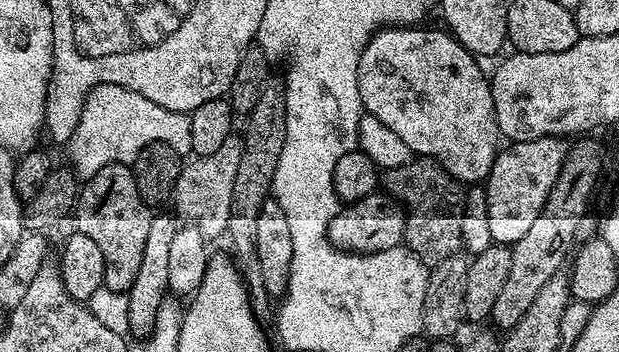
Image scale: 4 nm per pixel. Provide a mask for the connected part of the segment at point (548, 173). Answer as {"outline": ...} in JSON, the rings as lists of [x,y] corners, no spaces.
{"outline":[[[538,138],[511,142],[495,155],[493,168],[485,180],[492,243],[514,244],[529,232],[533,220],[541,216],[550,190],[557,183],[568,151],[568,143],[562,138]]]}

